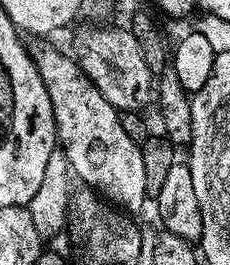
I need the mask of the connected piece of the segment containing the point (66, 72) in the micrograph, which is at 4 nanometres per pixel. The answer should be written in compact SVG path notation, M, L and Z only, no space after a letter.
M36 42L36 45L31 45L30 51L32 53L32 61L36 63L38 74L46 86L46 94L50 94L50 102L52 103L52 109L54 110L54 118L56 122L57 141L59 142L60 148L69 162L69 169L73 172L74 176L76 174L81 179L81 183L84 183L87 187L95 189L101 196L103 196L103 198L108 200L109 203L115 204L116 207L130 214L137 214L136 212L140 211L144 204L148 202L148 197L146 196L146 169L143 167L140 145L131 141L131 139L127 137L126 130L122 127L120 113L114 106L110 106L110 102L106 102L106 98L102 98L102 94L94 85L92 85L91 80L81 73L75 59L73 59L71 55L63 56L63 54L56 48L43 48L40 44L43 43Z

